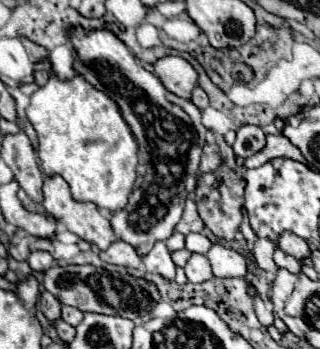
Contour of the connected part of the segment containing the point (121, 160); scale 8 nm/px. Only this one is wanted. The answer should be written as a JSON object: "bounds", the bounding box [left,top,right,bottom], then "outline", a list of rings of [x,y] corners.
{"bounds":[25,74,139,212],"outline":[[[75,74],[75,78],[71,80],[59,80],[57,76],[51,76],[45,86],[31,94],[31,104],[27,106],[25,114],[39,136],[37,156],[47,176],[61,174],[71,186],[73,198],[79,202],[93,202],[95,206],[107,208],[111,212],[125,208],[127,196],[133,190],[137,178],[139,148],[129,124],[125,124],[125,118],[121,116],[121,110],[117,108],[117,102],[113,98],[93,88],[93,84],[89,84],[83,76]]]}

